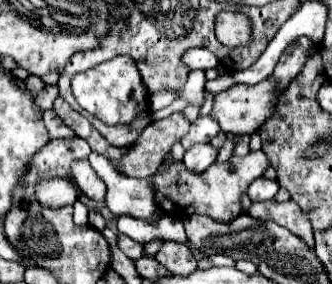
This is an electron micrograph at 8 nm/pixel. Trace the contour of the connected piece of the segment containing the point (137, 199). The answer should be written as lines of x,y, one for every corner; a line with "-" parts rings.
93,151
88,161
97,176
107,184
105,204
115,216
133,216
145,222
157,220
157,206
153,202
153,190
149,184
151,178
127,178
117,172
107,158

